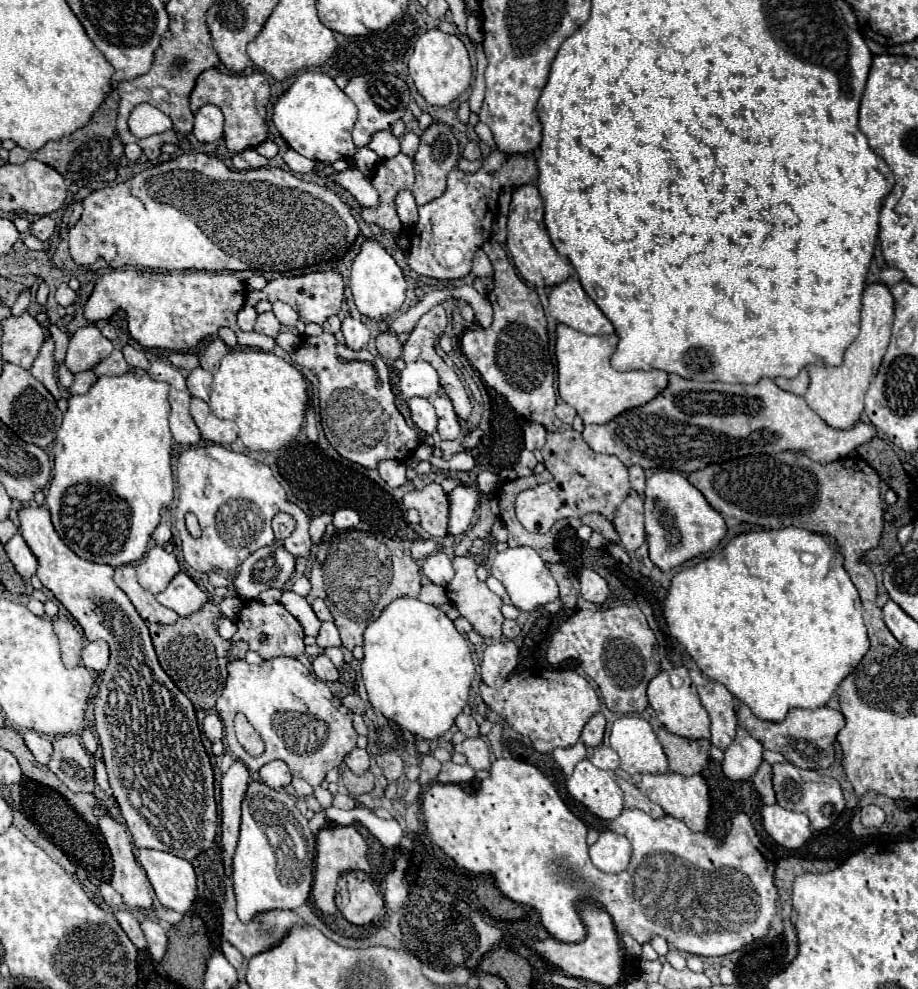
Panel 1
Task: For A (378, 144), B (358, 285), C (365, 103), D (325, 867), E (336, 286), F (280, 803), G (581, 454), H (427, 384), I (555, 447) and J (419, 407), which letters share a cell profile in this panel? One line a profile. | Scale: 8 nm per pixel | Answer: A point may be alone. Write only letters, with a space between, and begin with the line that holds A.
A
B
C
D
E
F
G I
H
J

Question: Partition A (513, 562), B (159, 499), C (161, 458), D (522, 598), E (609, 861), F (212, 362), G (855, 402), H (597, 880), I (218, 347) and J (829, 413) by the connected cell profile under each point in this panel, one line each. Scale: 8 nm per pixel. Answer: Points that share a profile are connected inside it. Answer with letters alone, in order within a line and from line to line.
A D
B C
E
F I
G J
H

